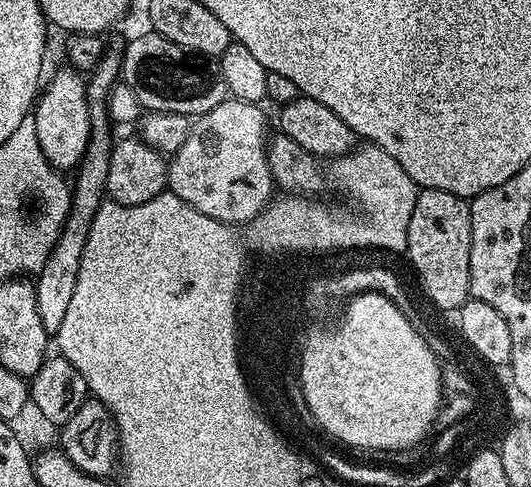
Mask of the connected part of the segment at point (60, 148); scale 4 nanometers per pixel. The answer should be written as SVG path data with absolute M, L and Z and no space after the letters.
M73 68L60 70L39 95L34 107L38 142L51 166L61 172L73 171L84 160L84 153L92 135L92 117L85 75Z

